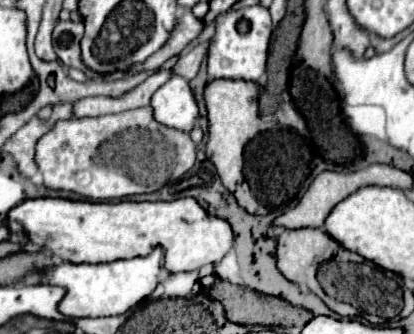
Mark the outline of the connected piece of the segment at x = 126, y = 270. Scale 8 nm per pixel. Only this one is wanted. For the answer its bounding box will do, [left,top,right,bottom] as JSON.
[39,246,163,318]

